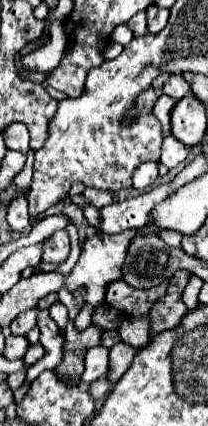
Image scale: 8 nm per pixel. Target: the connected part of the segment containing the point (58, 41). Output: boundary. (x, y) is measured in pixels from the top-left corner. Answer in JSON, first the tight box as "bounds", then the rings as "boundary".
{"bounds":[21,21,65,73],"boundary":[[[53,21],[51,23],[51,41],[47,45],[43,45],[41,49],[35,49],[27,55],[21,57],[21,65],[27,71],[41,71],[41,73],[49,73],[53,71],[65,51],[65,31],[63,31],[63,21]]]}

